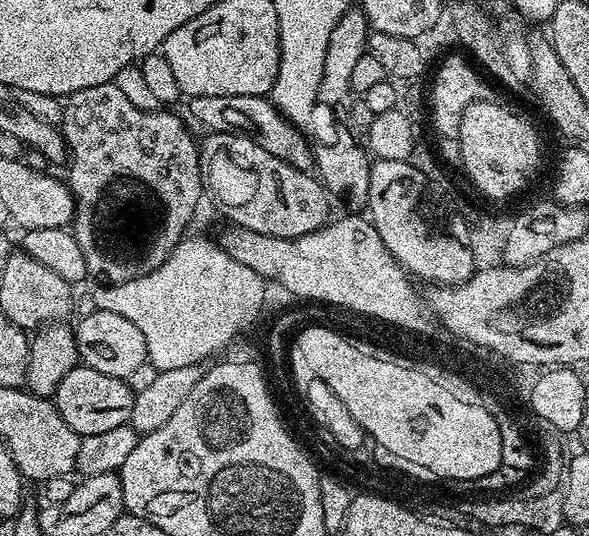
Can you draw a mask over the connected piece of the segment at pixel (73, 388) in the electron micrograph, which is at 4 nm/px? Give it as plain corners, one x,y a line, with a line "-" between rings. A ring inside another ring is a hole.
77,365
66,373
57,387
54,402
58,413
62,413
62,421
83,437
106,433
106,429
118,429
118,425
129,422
134,409
134,392
123,379
98,373
93,367

